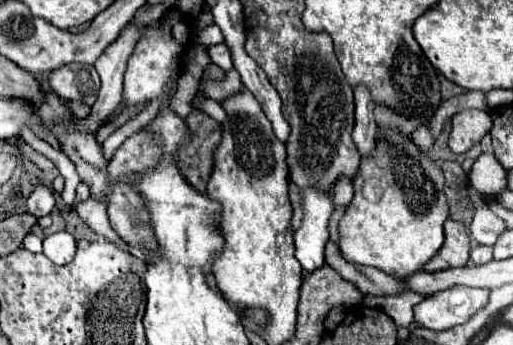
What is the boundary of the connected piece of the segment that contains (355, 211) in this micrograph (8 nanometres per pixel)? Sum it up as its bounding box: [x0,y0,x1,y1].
[338,129,450,279]

